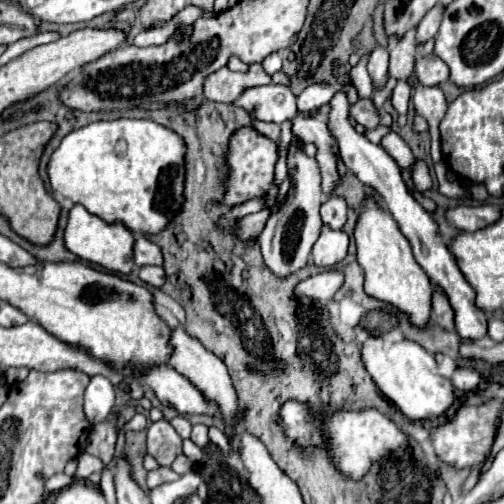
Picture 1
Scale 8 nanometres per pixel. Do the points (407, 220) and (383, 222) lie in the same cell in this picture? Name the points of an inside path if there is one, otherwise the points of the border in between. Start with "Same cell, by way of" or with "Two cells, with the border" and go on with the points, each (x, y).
Two cells, with the border (382, 202), (398, 223), (402, 234), (410, 243), (416, 262), (424, 269), (433, 285)

